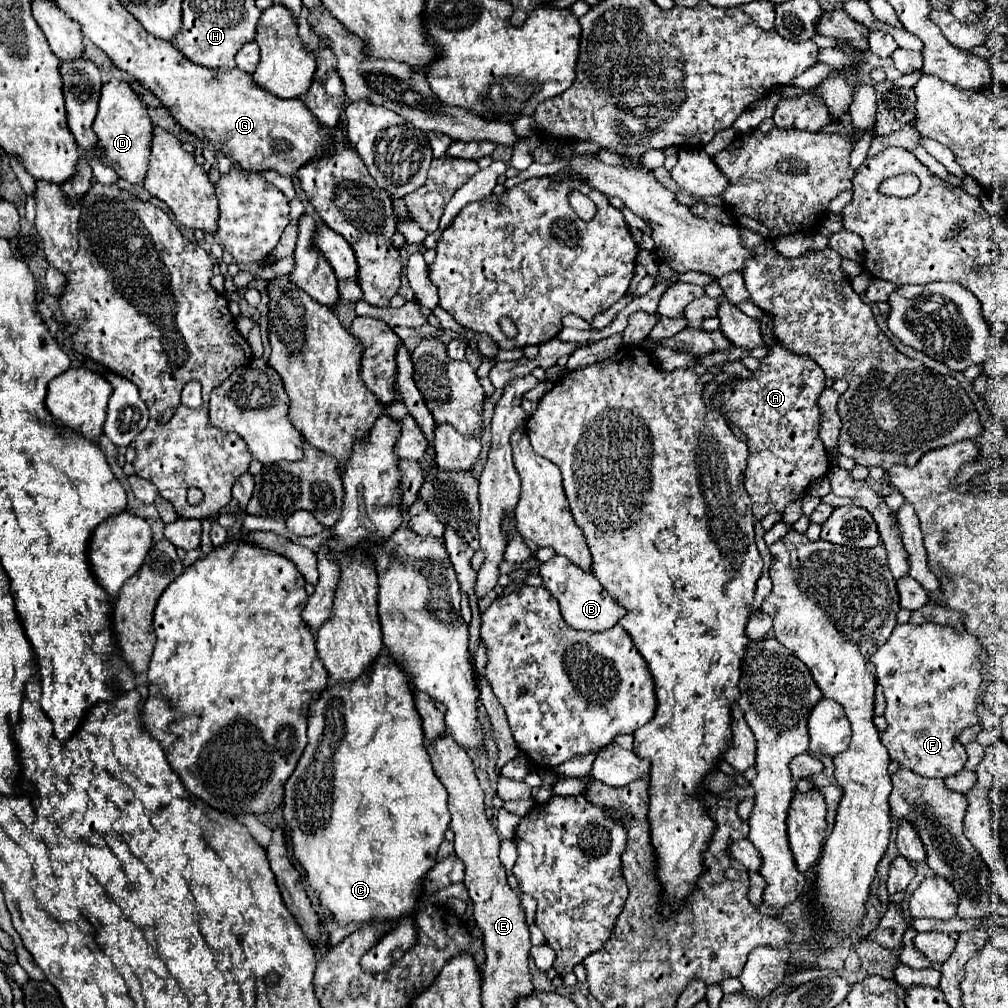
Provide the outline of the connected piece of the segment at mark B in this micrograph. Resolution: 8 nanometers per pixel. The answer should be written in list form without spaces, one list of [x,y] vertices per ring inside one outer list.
[[[555,556],[539,566],[539,574],[543,578],[543,586],[553,594],[553,598],[561,606],[561,616],[567,622],[567,626],[575,630],[589,630],[589,632],[601,632],[617,624],[617,620],[623,616],[623,608],[607,594],[607,590],[601,586],[601,582],[591,574],[583,572],[579,566],[571,564],[565,556]]]

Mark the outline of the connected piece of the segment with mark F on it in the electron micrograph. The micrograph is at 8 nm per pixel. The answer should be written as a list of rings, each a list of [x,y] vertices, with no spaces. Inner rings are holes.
[[[897,624],[889,640],[879,646],[879,650],[871,656],[871,662],[877,666],[877,684],[883,686],[883,694],[887,700],[885,720],[889,724],[887,732],[881,734],[883,746],[889,750],[891,760],[899,762],[903,768],[909,768],[917,774],[931,778],[945,778],[957,774],[965,766],[965,750],[959,744],[959,734],[979,724],[979,716],[975,712],[977,700],[981,698],[983,684],[983,662],[981,662],[983,644],[977,636],[967,630],[959,632],[949,624],[931,624],[923,626],[913,624]]]

